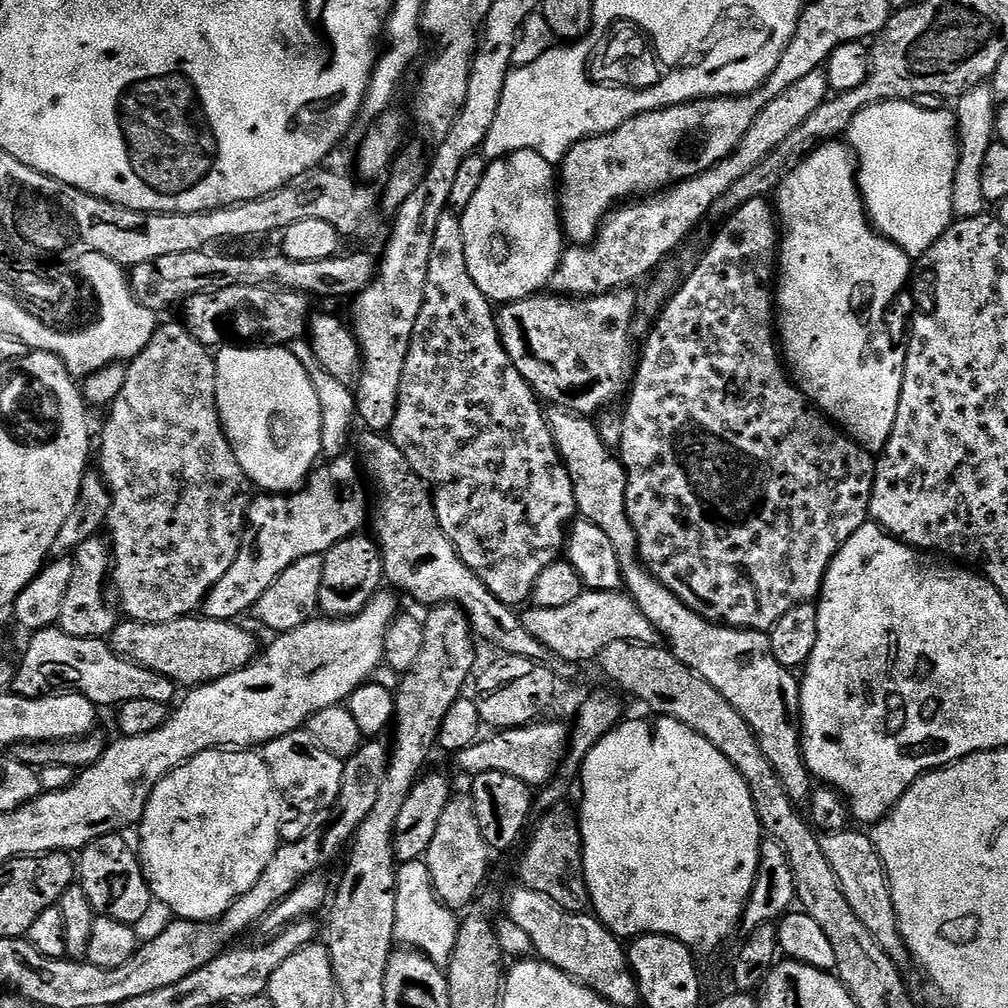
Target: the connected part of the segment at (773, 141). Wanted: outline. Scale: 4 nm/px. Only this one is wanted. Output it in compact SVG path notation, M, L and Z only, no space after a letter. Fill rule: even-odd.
M824 68L806 74L806 78L801 78L786 90L782 90L782 94L778 94L778 98L771 100L760 111L758 118L754 118L750 130L746 130L746 138L742 138L742 142L723 162L714 165L710 170L699 172L697 176L692 176L689 180L673 183L671 188L659 194L640 198L635 202L628 202L617 207L609 212L601 223L600 231L596 233L596 238L592 243L565 247L558 270L552 275L551 287L557 293L568 298L601 296L603 292L627 289L635 280L642 279L647 272L655 273L676 252L675 248L703 222L704 215L707 217L711 213L714 202L718 202L718 198L722 194L726 194L726 190L730 190L730 186L734 186L734 182L738 182L738 178L750 174L750 170L754 170L754 166L758 166L758 162L762 162L762 158L766 158L766 154L778 150L778 145L791 132L798 130L798 126L802 126L802 122L806 122L806 118L810 118L810 114L814 114L814 110L818 110L818 106L822 106L822 102L827 100L829 95L828 73Z

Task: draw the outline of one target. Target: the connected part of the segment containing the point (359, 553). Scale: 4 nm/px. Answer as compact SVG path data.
M364 535L347 536L323 555L319 611L325 617L357 616L381 591L384 563L380 560L380 546L371 535Z

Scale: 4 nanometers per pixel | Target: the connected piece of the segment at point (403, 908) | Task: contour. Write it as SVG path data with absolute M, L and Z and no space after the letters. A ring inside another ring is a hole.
M423 859L400 864L396 870L397 905L395 907L395 943L408 950L421 952L435 964L446 966L454 954L460 920L453 909L446 907L439 898L430 878L430 870Z

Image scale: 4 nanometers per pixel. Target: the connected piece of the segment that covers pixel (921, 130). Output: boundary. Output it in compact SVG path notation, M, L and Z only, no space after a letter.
M918 96L915 101L911 100L884 100L880 104L871 104L866 106L858 114L858 118L854 118L854 122L850 122L846 133L846 143L854 153L855 163L858 165L856 169L856 184L860 188L860 197L864 200L864 210L868 213L868 219L872 222L872 227L884 236L890 242L894 242L905 252L906 255L913 258L927 257L928 251L932 248L934 242L938 242L938 238L942 238L942 234L948 227L954 223L954 215L952 216L952 208L960 218L974 218L975 216L983 216L986 212L986 201L982 194L982 184L954 184L955 166L957 159L957 129L956 117L951 111L948 112L944 108L940 108L942 104L941 97L938 96Z

